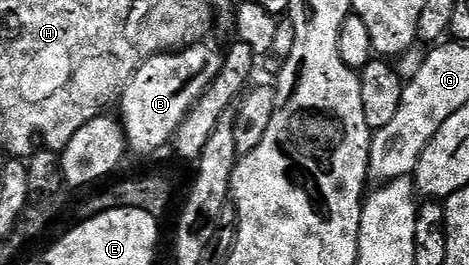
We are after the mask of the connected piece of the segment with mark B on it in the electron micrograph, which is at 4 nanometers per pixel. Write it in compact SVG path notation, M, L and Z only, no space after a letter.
M196 45L174 53L164 53L143 63L131 79L121 100L121 121L127 133L127 143L132 152L139 155L155 155L170 144L179 133L187 115L198 106L200 99L215 83L223 68L223 55L208 45Z

